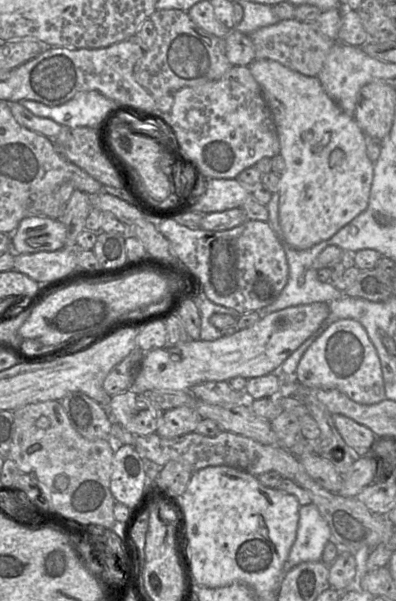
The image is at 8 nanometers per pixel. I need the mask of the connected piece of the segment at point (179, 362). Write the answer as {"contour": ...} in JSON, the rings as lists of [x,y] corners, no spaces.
{"contour":[[[314,302],[306,305],[291,306],[268,315],[263,315],[260,320],[258,320],[251,327],[243,330],[239,330],[237,333],[231,336],[223,336],[214,341],[202,341],[190,339],[186,342],[180,342],[175,345],[168,345],[168,341],[163,348],[153,349],[145,354],[145,358],[142,363],[141,370],[139,371],[132,388],[129,390],[134,390],[136,393],[147,393],[151,390],[190,390],[194,385],[210,382],[210,381],[229,381],[236,377],[243,377],[246,380],[251,378],[261,377],[273,373],[281,364],[287,359],[291,353],[293,353],[304,341],[306,341],[311,335],[313,335],[321,326],[322,322],[329,315],[329,304],[325,302]]]}

